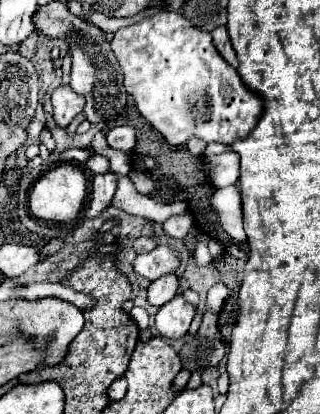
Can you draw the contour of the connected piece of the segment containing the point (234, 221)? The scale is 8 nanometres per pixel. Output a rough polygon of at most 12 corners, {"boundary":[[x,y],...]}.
{"boundary":[[237,184],[209,198],[223,230],[245,242],[243,202]]}

